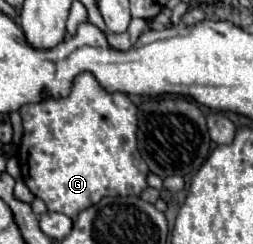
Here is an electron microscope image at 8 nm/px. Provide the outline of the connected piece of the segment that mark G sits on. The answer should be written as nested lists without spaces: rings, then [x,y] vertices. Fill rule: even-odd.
[[[82,72],[72,82],[72,92],[66,98],[44,94],[40,102],[24,104],[20,110],[24,136],[18,148],[18,164],[30,192],[44,200],[50,212],[76,218],[78,212],[98,204],[104,196],[138,196],[148,184],[148,166],[136,148],[136,114],[138,108],[122,92],[106,92],[90,72]]]

